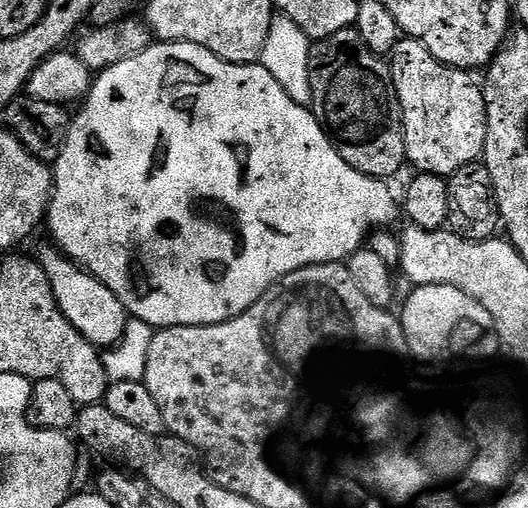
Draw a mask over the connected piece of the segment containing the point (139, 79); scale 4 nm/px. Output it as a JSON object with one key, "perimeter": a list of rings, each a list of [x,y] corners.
{"perimeter":[[[156,41],[149,45],[145,51],[138,53],[138,57],[130,57],[130,61],[122,61],[118,65],[108,67],[106,70],[99,72],[95,76],[94,82],[91,84],[91,90],[83,100],[82,106],[79,108],[80,116],[73,118],[68,125],[68,136],[64,142],[64,148],[59,157],[56,158],[54,164],[54,182],[52,185],[52,194],[50,196],[50,206],[46,212],[46,228],[52,234],[51,242],[63,254],[67,255],[73,263],[90,272],[95,279],[102,281],[102,285],[106,285],[114,293],[114,297],[118,297],[118,301],[122,301],[125,311],[133,319],[141,319],[144,323],[149,323],[153,329],[163,329],[166,327],[201,327],[202,325],[218,325],[230,321],[234,317],[238,317],[242,313],[246,313],[246,309],[250,309],[250,305],[258,302],[270,288],[274,286],[282,277],[286,277],[290,273],[294,273],[303,267],[313,267],[319,263],[339,263],[347,261],[355,251],[361,250],[365,246],[366,240],[369,238],[373,229],[388,229],[393,225],[396,219],[396,209],[398,203],[391,196],[387,182],[382,179],[372,179],[368,175],[358,173],[358,169],[354,169],[349,163],[338,153],[332,138],[326,133],[325,127],[316,120],[315,115],[305,104],[299,103],[294,97],[290,97],[290,93],[286,93],[286,89],[282,89],[282,85],[278,85],[278,81],[272,79],[268,68],[255,63],[228,63],[225,59],[220,59],[217,55],[209,55],[202,45],[194,45],[193,43],[170,43],[167,41]]]}

